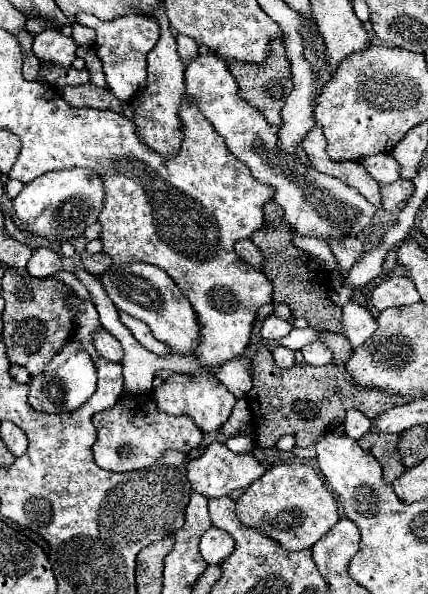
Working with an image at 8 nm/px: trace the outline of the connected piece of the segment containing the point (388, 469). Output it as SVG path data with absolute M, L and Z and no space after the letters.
M368 432L358 440L358 444L382 464L384 478L388 484L392 484L398 476L402 476L406 472L406 466L402 464L398 448L396 448L398 438L400 438L400 434L372 434L372 432Z

